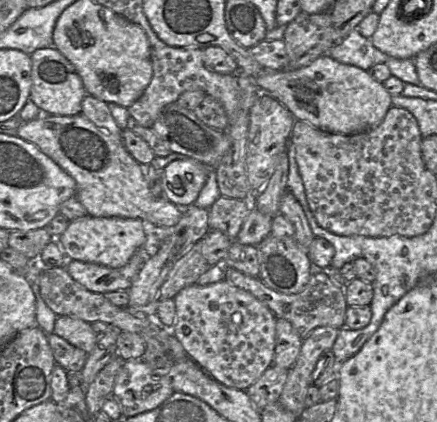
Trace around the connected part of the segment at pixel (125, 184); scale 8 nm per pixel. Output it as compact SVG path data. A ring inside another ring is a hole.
M42 114L22 122L16 135L36 145L75 180L75 197L90 216L136 218L168 231L188 209L188 206L176 206L162 196L153 196L144 178L144 167L130 155L121 141L111 139L82 114Z

